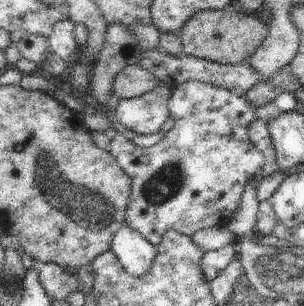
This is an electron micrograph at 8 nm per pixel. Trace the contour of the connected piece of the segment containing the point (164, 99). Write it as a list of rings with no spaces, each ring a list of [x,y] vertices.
[[[158,82],[144,95],[121,99],[112,112],[116,120],[134,133],[158,133],[169,117],[168,100],[172,92],[168,84]]]

